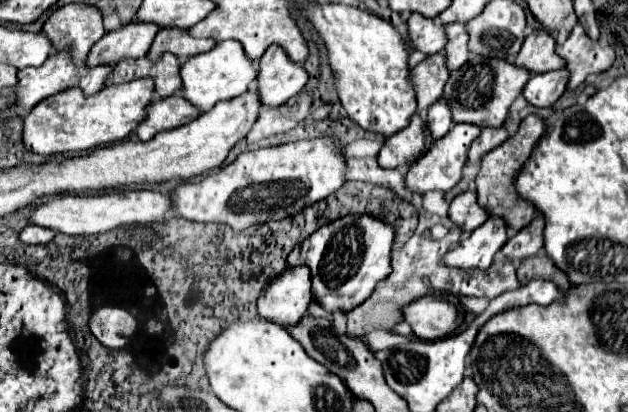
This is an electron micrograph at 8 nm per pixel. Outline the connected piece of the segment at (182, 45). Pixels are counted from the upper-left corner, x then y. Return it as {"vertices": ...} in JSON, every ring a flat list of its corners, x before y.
{"vertices":[[162,28,156,34,148,56,158,58,162,52,174,52,180,60,186,60,186,58,192,58,196,54,208,52,214,46,216,46,216,42,210,38,190,36,188,28]]}

